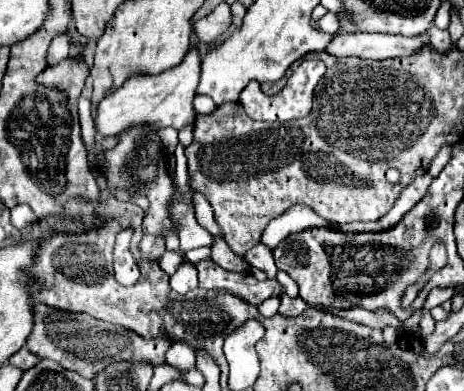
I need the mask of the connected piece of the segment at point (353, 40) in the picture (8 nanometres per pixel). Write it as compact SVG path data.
M337 33L333 35L329 47L325 49L333 57L359 57L359 59L373 59L383 61L391 57L409 57L417 49L427 43L427 37L403 37L403 35L389 35L389 33Z

